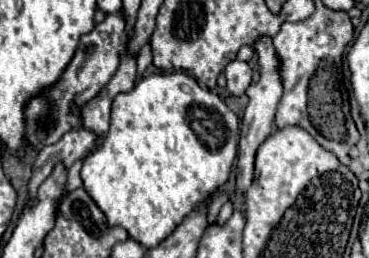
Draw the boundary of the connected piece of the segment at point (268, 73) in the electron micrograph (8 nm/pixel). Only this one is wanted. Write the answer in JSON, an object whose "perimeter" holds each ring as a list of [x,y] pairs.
{"perimeter":[[[271,37],[257,39],[255,51],[259,55],[259,81],[247,89],[249,103],[241,121],[241,141],[239,141],[239,157],[237,157],[237,191],[247,191],[253,181],[253,163],[255,163],[257,147],[273,133],[277,103],[281,101],[281,95],[283,95],[283,83],[281,83],[281,71],[279,71],[281,61],[277,57]]]}

